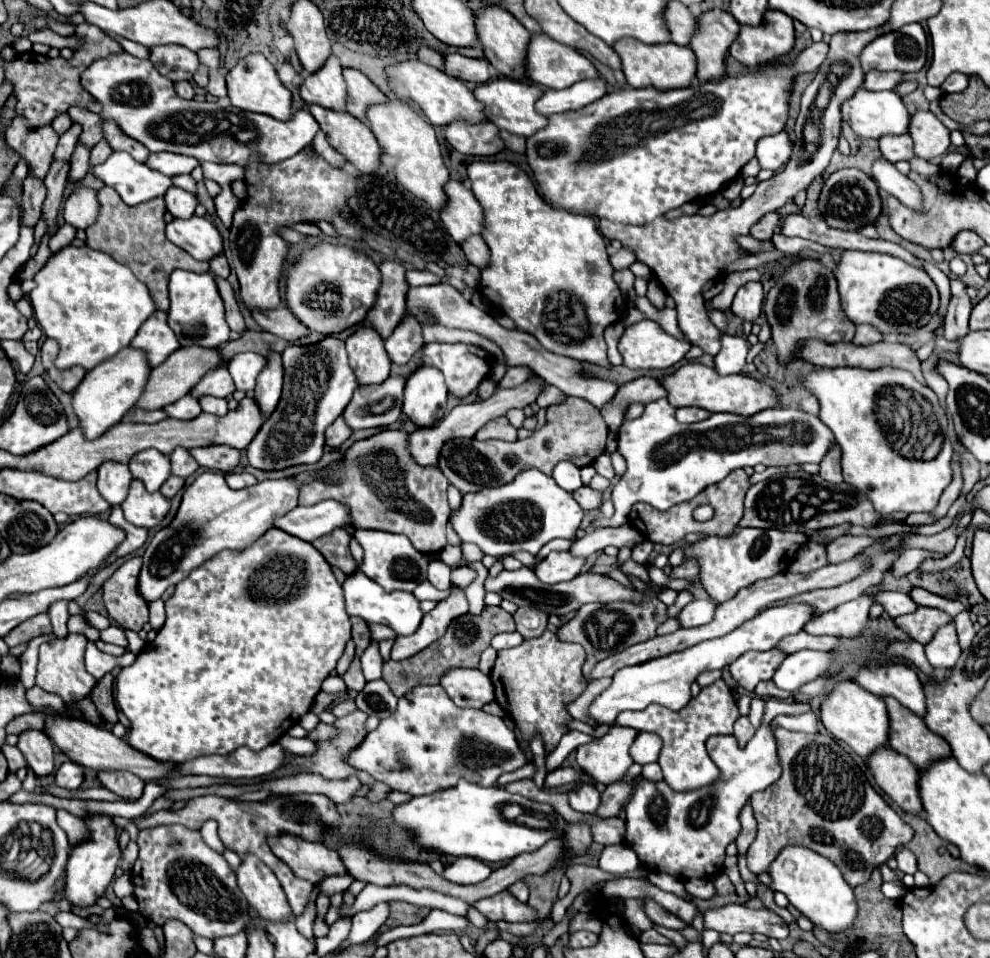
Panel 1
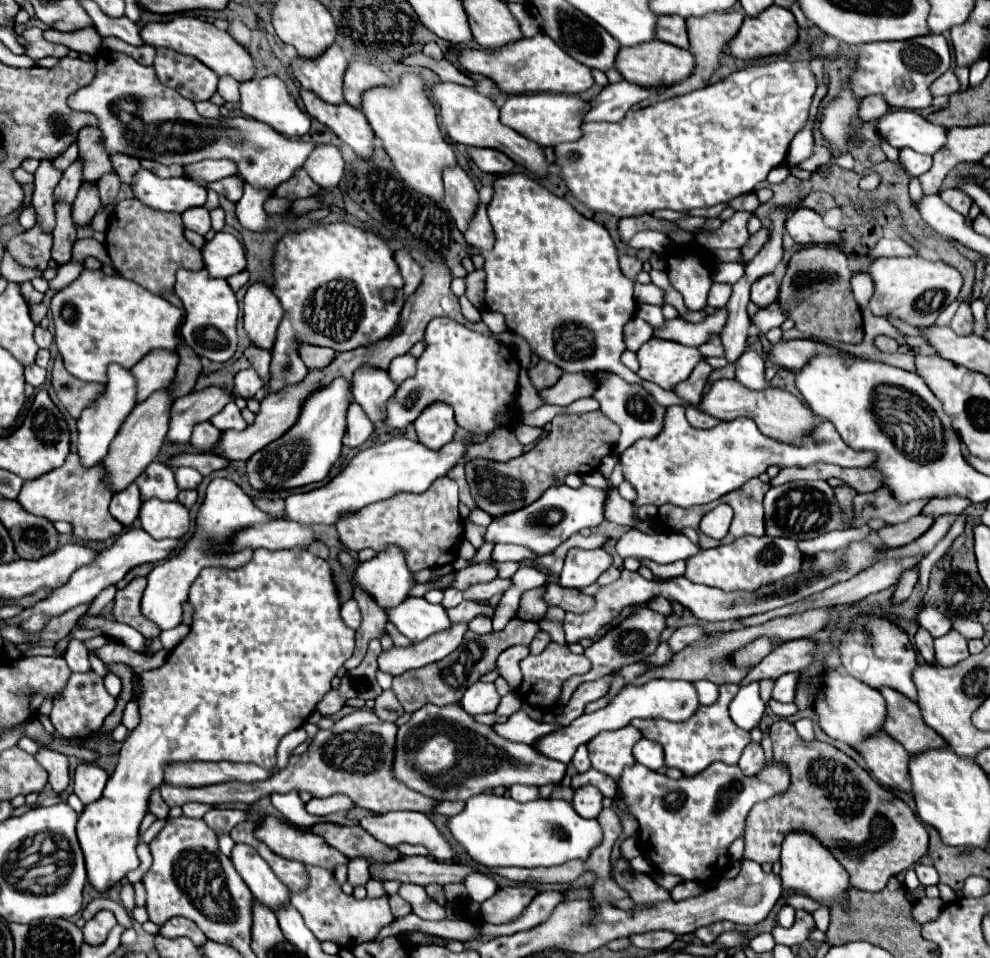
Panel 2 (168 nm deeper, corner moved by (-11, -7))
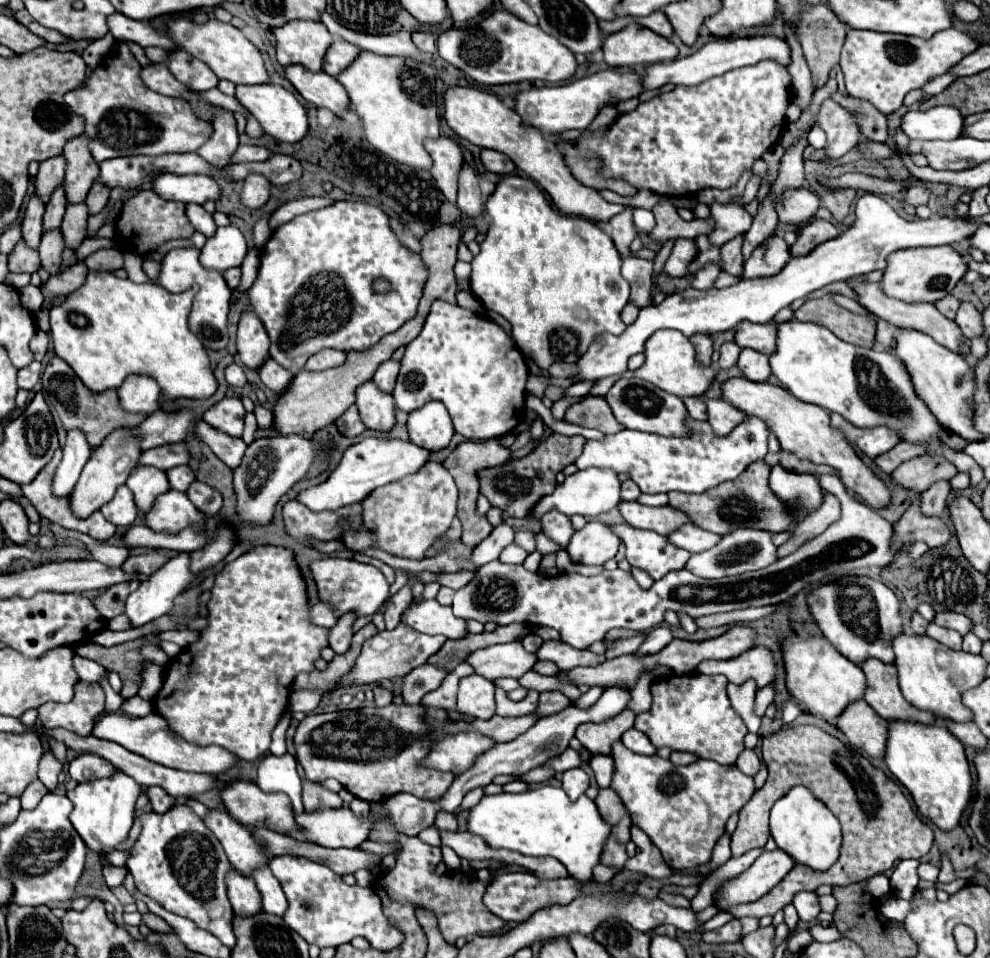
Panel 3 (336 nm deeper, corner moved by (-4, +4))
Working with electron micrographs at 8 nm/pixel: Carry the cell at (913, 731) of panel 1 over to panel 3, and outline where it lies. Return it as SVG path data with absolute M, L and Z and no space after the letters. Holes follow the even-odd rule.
M865 659L861 669L867 677L867 687L863 699L883 717L883 719L905 719L917 723L933 723L935 715L921 711L907 703L897 687L897 673L893 665L881 663L879 659Z

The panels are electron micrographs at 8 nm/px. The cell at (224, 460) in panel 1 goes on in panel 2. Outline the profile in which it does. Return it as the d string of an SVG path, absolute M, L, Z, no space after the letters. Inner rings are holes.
M178 454L176 458L172 458L172 462L168 462L168 466L178 468L178 466L190 466L196 468L202 476L208 476L220 468L228 468L230 460L220 458L220 456L212 456L212 454Z

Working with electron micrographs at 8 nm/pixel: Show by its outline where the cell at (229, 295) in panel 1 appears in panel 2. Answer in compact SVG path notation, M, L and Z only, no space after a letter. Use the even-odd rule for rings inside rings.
M250 344L244 350L244 356L250 360L252 368L264 378L264 382L268 382L268 368L270 368L270 350L262 350L254 344Z

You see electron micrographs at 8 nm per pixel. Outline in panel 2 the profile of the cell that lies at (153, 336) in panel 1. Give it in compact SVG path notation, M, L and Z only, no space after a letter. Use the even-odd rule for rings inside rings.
M150 350L134 368L132 374L138 380L138 402L148 398L152 392L168 386L176 376L180 362L174 350Z

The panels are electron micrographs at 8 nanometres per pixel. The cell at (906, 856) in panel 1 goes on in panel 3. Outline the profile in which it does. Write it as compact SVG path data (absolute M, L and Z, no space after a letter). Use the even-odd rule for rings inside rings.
M921 863L919 865L919 879L935 883L937 881L937 875L939 875L939 869L935 865L931 865L931 863Z

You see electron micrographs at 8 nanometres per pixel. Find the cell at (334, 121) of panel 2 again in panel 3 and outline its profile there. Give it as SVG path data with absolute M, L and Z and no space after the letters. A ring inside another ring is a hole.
M289 65L285 67L285 75L291 81L291 85L299 91L299 95L313 103L315 107L325 107L333 111L335 115L343 115L349 107L347 91L341 87L341 83L327 75L325 71L307 71L307 67Z

